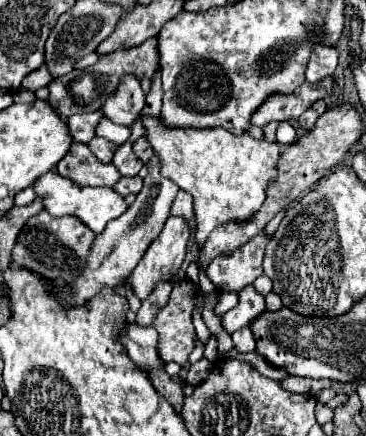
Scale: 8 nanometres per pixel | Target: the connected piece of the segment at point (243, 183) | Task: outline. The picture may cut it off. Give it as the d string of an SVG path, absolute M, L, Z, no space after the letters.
M143 116L141 122L147 142L161 158L161 174L193 196L193 212L197 220L195 238L199 246L205 244L207 234L215 226L225 222L243 222L261 208L265 186L275 178L275 164L281 154L277 142L261 142L247 134L235 136L221 128L171 128L153 116Z

